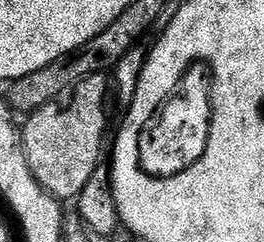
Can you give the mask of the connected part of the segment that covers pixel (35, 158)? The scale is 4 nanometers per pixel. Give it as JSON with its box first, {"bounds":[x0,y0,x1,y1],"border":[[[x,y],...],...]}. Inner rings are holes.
{"bounds":[21,72,111,201],"border":[[[91,72],[78,80],[71,88],[60,92],[50,104],[44,104],[34,112],[28,113],[26,124],[21,128],[21,144],[25,147],[25,157],[31,166],[31,174],[56,200],[76,201],[77,196],[87,186],[91,174],[102,167],[101,147],[105,144],[105,131],[109,128],[109,116],[105,113],[105,103],[111,100],[111,80],[108,75]]]}

